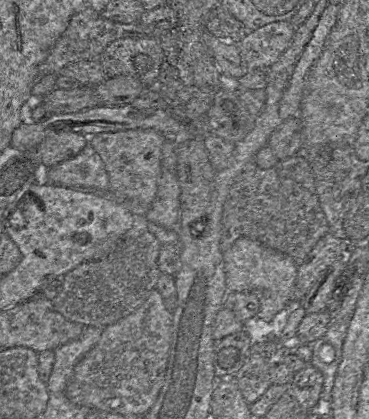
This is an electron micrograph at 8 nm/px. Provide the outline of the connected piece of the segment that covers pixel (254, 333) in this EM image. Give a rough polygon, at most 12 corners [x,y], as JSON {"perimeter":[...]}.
{"perimeter":[[291,301],[269,322],[257,315],[244,321],[251,345],[279,340],[291,311]]}

